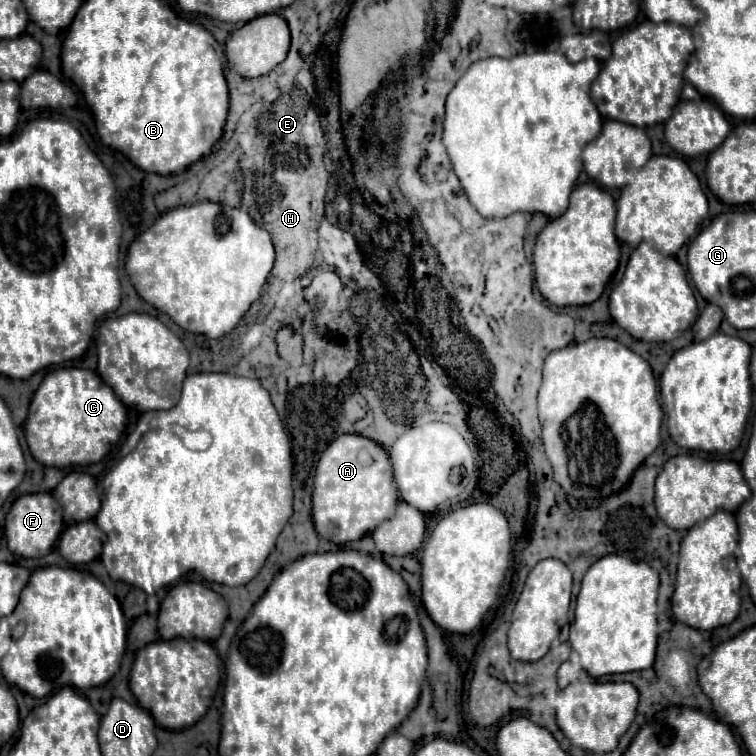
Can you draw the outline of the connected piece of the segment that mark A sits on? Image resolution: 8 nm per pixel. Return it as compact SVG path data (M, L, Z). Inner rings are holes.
M362 435L336 437L316 465L312 519L320 537L334 543L348 543L372 533L376 525L388 521L398 505L398 489L392 477L388 453Z

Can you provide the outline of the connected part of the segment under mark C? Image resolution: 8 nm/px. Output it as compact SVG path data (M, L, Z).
M62 367L44 377L32 397L26 419L26 441L36 461L48 467L92 465L106 457L120 441L126 407L96 371Z

